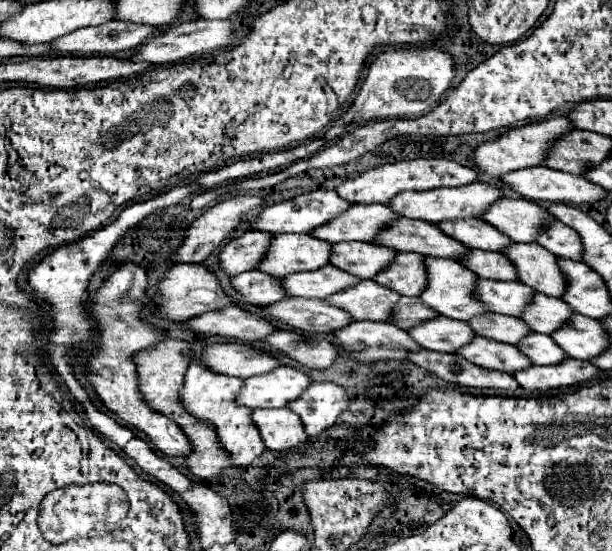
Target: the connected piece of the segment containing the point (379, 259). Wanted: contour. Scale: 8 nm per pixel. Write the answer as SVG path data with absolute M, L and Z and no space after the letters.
M339 242L335 244L335 250L331 250L329 264L365 280L385 270L393 262L395 254L395 250L371 242Z

